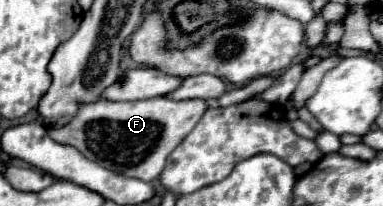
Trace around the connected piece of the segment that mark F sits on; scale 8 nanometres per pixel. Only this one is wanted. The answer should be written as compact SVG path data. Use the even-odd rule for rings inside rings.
M155 97L145 101L107 101L83 105L77 117L61 129L49 129L53 141L77 147L87 159L127 177L153 181L161 175L167 155L191 133L207 111L205 99L173 101Z

